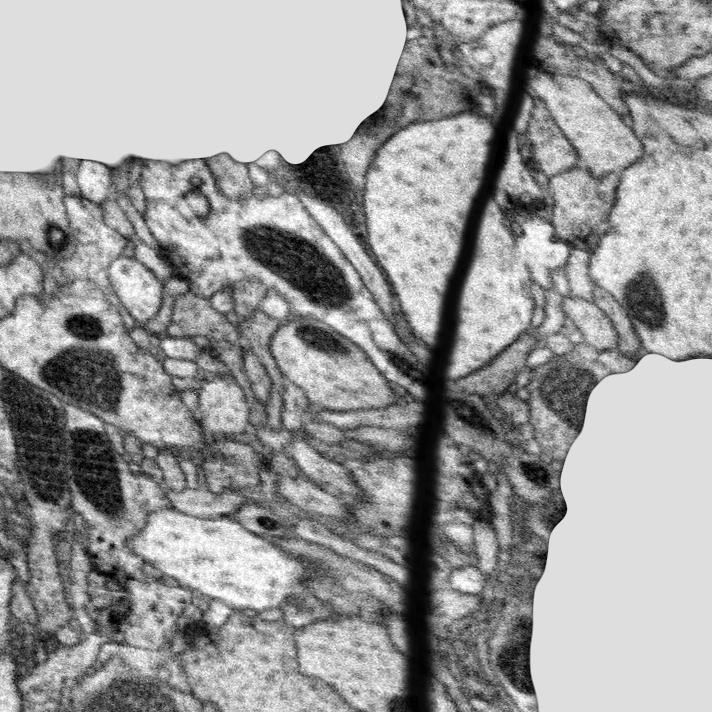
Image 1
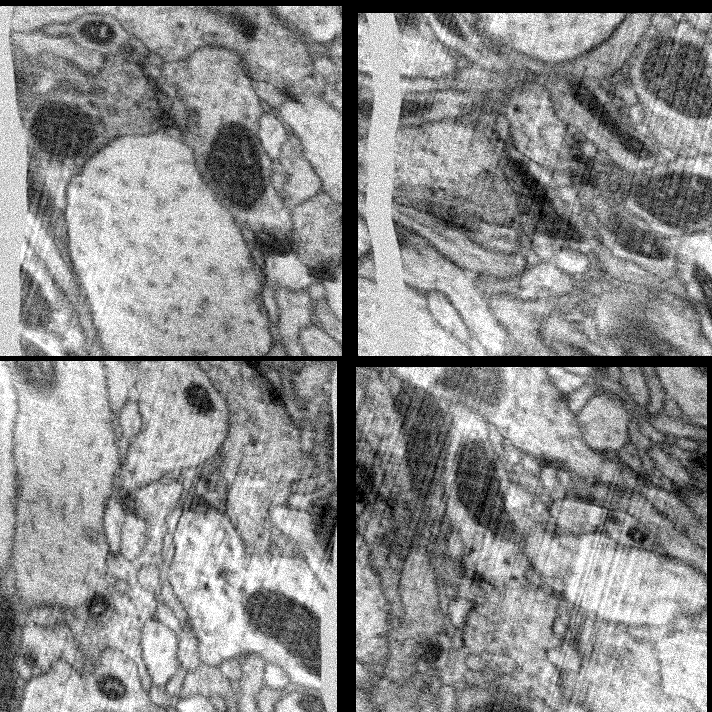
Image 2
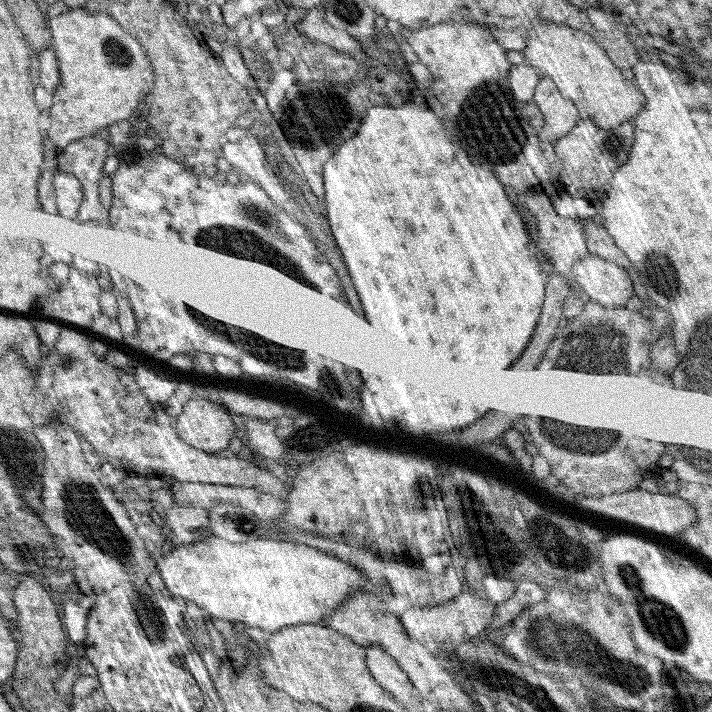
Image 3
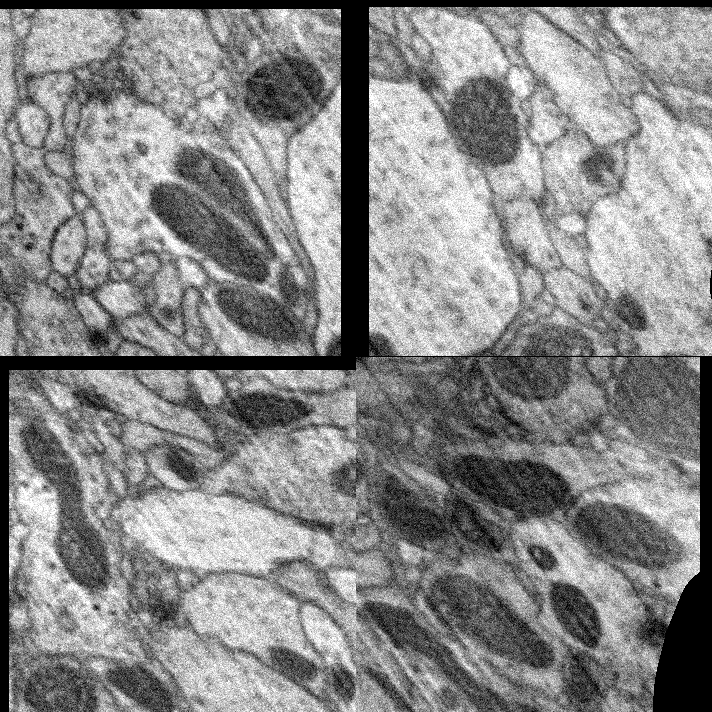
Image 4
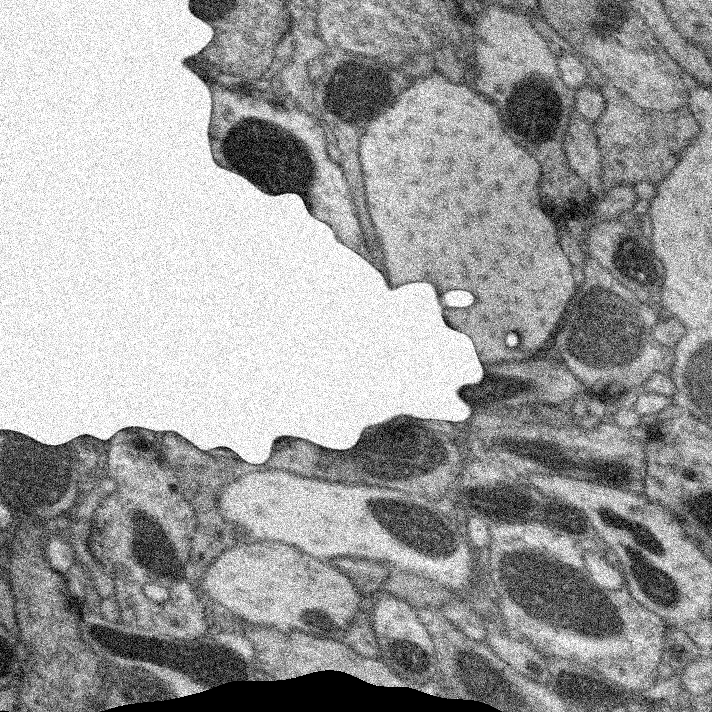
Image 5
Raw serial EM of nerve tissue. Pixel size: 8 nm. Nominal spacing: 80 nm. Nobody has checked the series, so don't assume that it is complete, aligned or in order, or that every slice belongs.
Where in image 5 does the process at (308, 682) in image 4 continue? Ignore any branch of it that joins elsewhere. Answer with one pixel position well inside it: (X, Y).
(272, 584)

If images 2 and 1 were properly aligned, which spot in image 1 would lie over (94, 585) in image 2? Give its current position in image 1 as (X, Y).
(57, 227)

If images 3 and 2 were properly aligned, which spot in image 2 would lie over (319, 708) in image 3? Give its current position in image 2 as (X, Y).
(691, 707)

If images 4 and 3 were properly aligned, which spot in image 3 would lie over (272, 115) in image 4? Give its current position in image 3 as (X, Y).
(304, 149)

